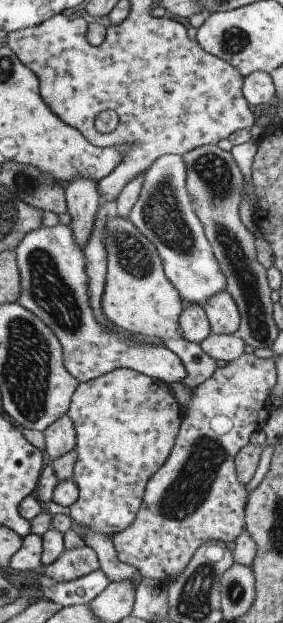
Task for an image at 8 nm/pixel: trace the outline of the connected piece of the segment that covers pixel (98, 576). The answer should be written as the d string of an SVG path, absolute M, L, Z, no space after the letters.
M98 568L65 583L57 583L42 576L34 587L39 598L53 600L63 607L89 603L108 583L104 572Z

